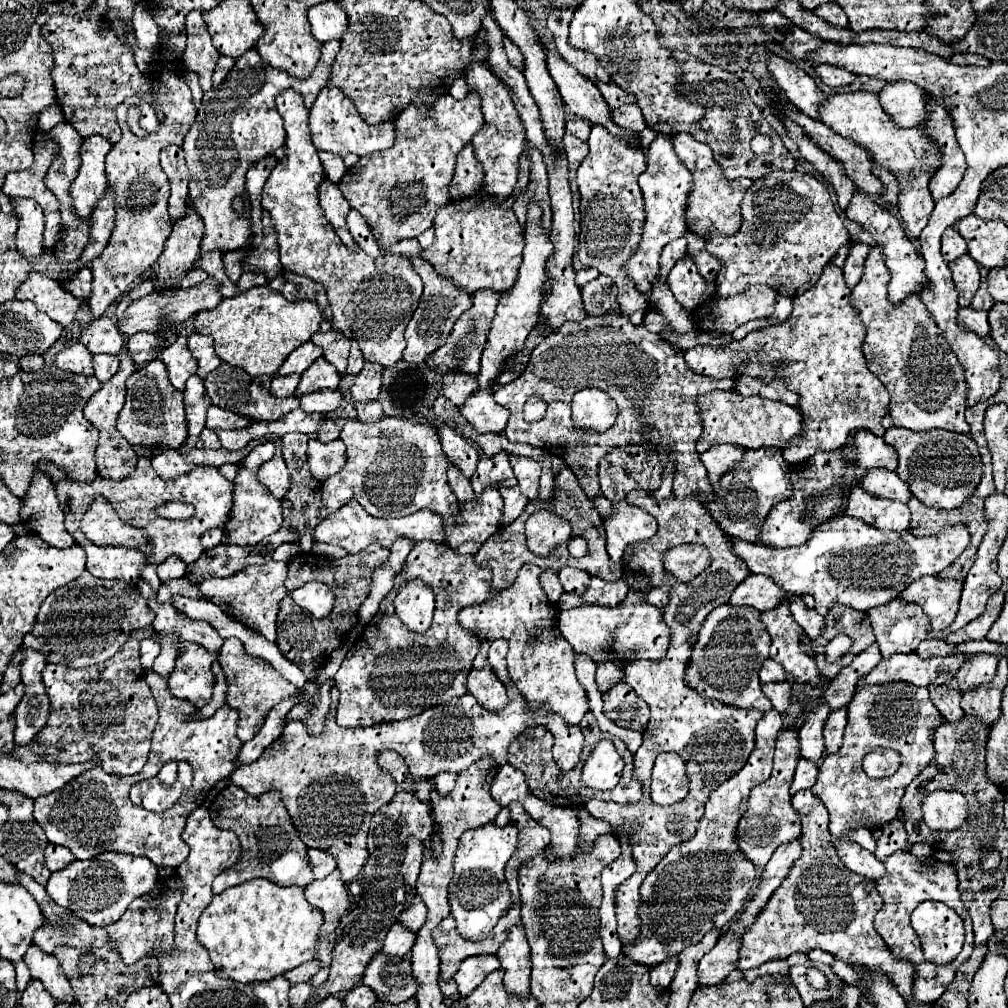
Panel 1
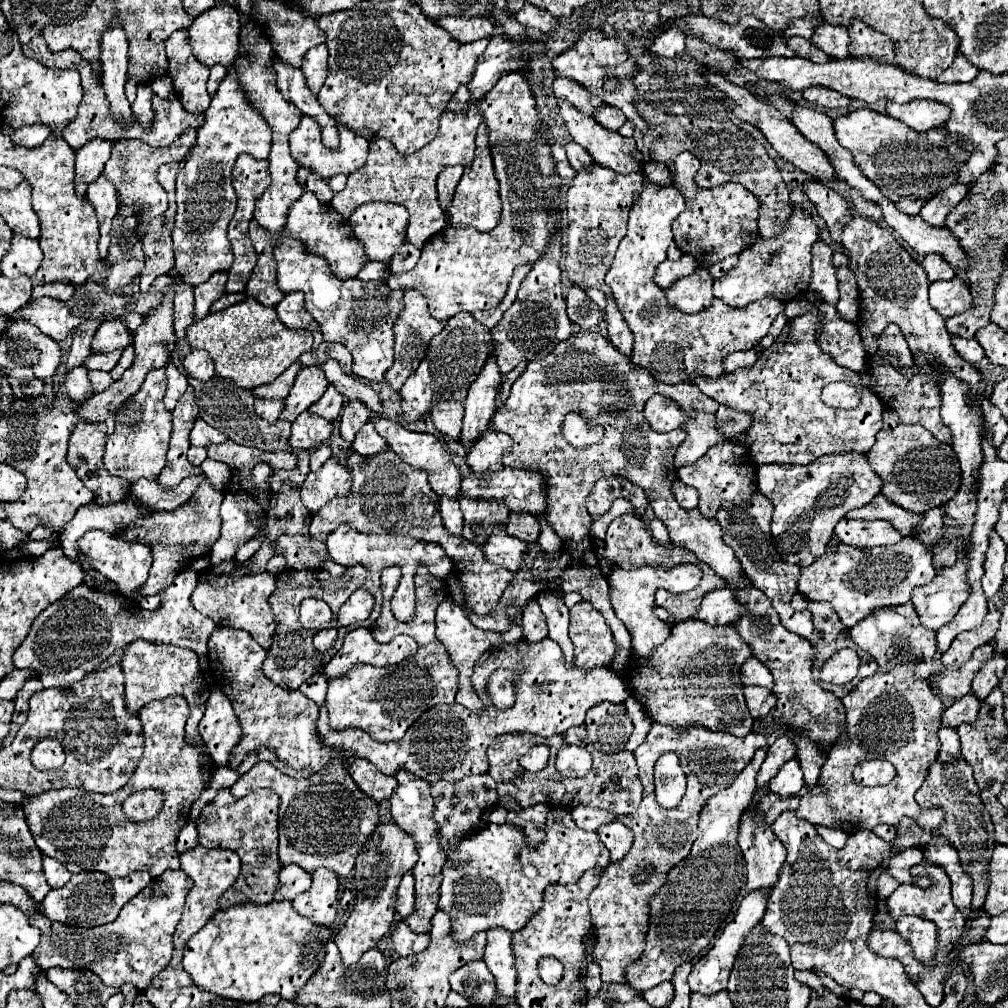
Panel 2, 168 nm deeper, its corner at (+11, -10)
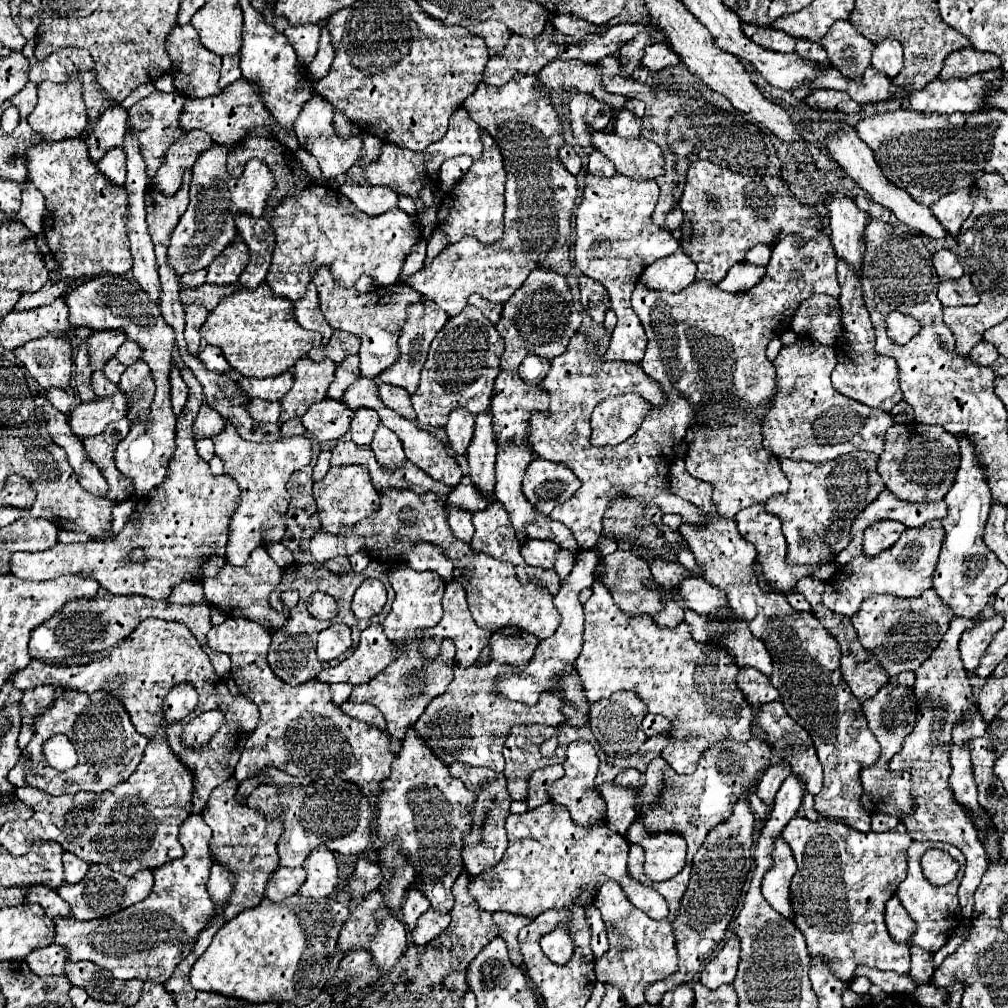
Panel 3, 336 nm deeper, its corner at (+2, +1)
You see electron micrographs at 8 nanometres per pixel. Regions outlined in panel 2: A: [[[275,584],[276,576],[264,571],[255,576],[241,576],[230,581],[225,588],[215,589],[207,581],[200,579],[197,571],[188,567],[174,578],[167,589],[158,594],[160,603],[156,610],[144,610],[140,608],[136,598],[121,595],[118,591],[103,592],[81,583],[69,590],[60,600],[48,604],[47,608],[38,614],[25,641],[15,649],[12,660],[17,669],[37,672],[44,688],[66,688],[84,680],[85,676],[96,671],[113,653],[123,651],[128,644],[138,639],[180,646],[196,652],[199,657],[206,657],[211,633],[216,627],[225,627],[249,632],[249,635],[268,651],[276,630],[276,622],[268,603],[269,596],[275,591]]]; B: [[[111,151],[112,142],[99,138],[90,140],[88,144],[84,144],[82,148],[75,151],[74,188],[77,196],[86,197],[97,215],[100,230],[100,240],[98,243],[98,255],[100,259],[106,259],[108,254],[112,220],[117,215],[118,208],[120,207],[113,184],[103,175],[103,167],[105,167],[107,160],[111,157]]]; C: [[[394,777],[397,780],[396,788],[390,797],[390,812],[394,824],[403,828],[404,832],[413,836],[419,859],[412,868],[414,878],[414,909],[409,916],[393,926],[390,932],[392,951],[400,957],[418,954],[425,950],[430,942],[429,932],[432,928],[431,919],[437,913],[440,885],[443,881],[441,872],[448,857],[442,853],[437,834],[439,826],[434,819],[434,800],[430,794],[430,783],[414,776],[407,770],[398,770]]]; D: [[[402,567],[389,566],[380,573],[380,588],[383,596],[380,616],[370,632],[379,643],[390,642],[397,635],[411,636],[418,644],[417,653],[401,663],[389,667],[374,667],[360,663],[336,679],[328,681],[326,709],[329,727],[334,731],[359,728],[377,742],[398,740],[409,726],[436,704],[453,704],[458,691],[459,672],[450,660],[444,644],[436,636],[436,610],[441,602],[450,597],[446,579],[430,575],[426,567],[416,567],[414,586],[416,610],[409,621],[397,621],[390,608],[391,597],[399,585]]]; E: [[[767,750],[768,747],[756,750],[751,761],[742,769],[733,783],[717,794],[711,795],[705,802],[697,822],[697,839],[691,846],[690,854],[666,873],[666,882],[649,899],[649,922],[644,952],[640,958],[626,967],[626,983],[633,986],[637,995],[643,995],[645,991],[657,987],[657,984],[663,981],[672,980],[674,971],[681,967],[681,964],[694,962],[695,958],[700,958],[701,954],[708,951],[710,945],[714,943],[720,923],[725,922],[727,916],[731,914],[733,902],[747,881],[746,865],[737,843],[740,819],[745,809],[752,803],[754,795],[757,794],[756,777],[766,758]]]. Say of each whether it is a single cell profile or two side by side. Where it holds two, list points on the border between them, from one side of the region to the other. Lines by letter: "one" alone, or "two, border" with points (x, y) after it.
A: two, border (199, 578), (189, 597), (190, 603), (206, 615), (216, 626)
B: two, border (102, 173), (86, 188), (85, 196)
C: two, border (402, 920), (412, 931), (428, 933)
D: one
E: one

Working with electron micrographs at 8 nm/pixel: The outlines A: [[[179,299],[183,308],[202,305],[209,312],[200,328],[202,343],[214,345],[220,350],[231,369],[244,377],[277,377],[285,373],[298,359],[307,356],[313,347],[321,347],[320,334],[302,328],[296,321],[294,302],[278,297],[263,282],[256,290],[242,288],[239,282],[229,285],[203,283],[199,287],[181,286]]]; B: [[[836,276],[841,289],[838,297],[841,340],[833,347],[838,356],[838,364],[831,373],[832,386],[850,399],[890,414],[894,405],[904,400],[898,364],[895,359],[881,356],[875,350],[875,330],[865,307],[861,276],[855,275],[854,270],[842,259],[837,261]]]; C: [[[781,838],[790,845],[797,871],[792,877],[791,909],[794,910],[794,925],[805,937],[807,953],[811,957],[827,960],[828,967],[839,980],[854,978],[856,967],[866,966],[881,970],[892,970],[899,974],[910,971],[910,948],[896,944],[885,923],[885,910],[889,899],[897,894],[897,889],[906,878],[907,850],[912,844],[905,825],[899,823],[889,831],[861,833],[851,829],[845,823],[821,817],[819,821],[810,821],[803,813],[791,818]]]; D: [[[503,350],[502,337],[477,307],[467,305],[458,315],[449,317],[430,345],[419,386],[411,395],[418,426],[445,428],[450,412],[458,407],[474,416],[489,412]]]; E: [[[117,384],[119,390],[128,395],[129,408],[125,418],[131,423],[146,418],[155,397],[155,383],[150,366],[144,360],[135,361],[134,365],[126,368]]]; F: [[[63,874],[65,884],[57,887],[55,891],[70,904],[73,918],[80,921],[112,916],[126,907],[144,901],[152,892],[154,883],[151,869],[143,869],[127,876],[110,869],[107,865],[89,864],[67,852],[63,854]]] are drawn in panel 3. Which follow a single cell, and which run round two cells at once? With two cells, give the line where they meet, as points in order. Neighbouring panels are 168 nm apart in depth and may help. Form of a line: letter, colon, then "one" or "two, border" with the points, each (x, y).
A: two, border (242, 288), (226, 295), (209, 312)
B: one
C: one
D: one
E: one
F: two, border (90, 864), (84, 877), (78, 882), (65, 883)

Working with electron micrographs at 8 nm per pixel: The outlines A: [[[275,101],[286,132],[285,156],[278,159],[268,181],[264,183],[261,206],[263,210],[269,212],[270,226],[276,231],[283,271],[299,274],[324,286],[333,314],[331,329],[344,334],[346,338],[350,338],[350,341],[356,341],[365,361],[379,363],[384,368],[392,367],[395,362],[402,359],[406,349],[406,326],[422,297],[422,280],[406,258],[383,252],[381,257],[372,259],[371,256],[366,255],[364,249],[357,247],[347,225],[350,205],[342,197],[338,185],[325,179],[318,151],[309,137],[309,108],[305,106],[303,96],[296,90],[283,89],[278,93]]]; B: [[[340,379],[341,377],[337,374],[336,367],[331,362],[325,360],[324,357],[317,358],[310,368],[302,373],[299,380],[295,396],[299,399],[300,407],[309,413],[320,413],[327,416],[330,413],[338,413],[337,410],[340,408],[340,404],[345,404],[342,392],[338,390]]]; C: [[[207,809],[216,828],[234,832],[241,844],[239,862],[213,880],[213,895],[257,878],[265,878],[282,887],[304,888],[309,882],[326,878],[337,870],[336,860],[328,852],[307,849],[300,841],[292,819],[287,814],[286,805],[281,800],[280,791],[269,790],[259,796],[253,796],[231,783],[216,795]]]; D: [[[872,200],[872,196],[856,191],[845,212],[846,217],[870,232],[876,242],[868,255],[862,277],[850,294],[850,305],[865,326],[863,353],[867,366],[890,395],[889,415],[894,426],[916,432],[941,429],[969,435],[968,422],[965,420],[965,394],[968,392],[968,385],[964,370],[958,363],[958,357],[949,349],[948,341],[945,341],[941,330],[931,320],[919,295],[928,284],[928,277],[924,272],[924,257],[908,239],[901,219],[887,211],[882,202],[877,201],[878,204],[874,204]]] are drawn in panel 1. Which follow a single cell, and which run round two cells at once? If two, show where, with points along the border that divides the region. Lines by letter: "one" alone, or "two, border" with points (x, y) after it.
A: two, border (324, 178), (318, 185), (319, 207), (340, 240), (350, 250), (357, 249)
B: two, border (337, 389), (319, 389), (308, 392), (298, 398)
C: two, border (307, 849), (308, 865), (314, 879)
D: two, border (876, 245), (890, 276), (887, 299), (898, 304), (912, 293), (918, 294)

